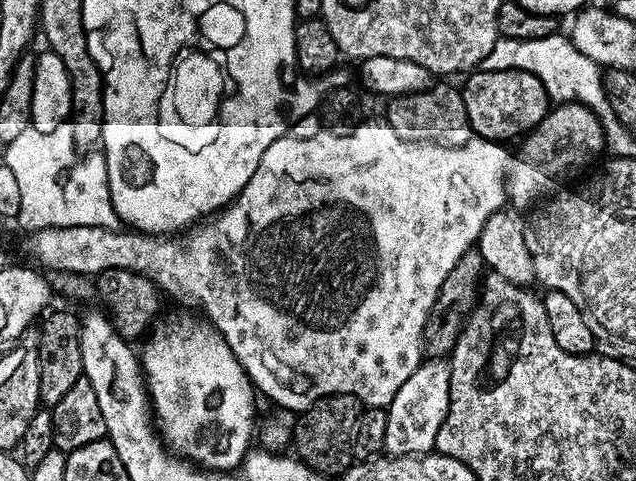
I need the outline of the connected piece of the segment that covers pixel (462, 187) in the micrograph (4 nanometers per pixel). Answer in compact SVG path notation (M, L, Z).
M387 121L368 122L357 123L347 133L321 129L305 139L296 139L291 133L283 135L278 141L274 141L274 145L270 145L270 149L266 149L266 153L262 153L262 161L258 161L258 169L254 169L254 177L246 181L242 193L238 193L236 199L207 221L195 224L183 237L161 237L137 233L132 229L111 231L94 225L74 225L47 227L31 232L24 247L28 250L29 257L37 259L41 263L39 266L48 273L65 271L95 277L106 269L126 269L145 275L165 296L173 295L184 303L197 303L204 310L203 318L230 345L252 380L255 390L263 398L265 395L266 398L273 399L277 408L303 413L327 395L353 395L365 408L387 408L394 393L402 389L406 377L410 377L410 373L414 373L414 369L418 369L425 358L424 326L442 289L442 281L446 281L458 257L477 246L482 225L486 225L486 221L490 221L490 217L505 206L505 183L514 155L504 148L507 146L503 142L495 139L473 137L460 147L447 147L441 143L415 143L398 137L398 133L394 133Z

